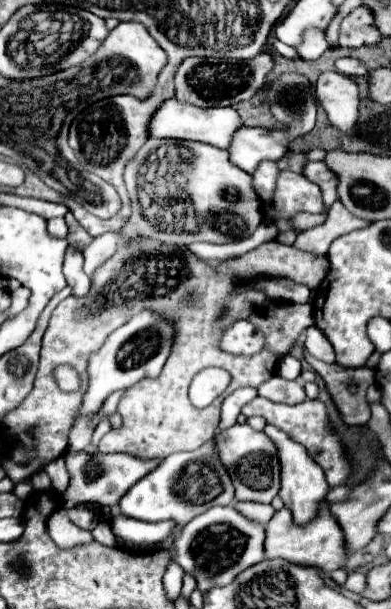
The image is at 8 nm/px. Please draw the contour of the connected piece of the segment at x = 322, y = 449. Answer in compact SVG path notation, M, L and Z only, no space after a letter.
M255 397L253 401L249 401L249 403L243 407L241 413L243 413L245 417L259 415L259 417L263 417L269 425L275 425L275 427L279 427L281 431L285 431L293 441L299 441L299 443L307 449L309 457L323 467L325 477L327 477L327 483L329 483L331 487L343 485L345 479L349 477L351 465L349 465L349 461L347 461L347 457L345 457L345 453L343 453L343 449L341 449L341 443L337 441L337 437L333 435L333 431L331 431L329 425L327 425L327 411L325 411L325 405L323 405L321 401L317 401L317 399L315 399L315 401L305 399L305 401L299 403L299 405L283 405L283 403L273 403L273 401L269 401L269 399L265 399L265 397Z

